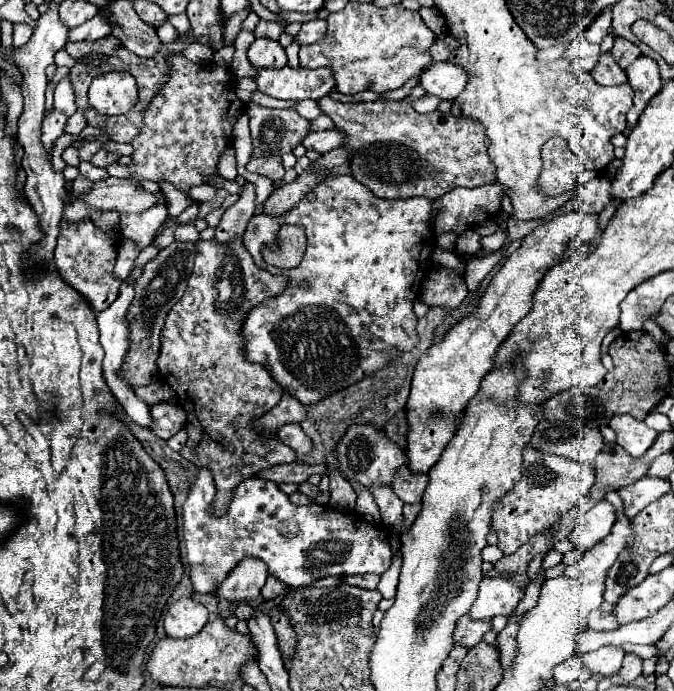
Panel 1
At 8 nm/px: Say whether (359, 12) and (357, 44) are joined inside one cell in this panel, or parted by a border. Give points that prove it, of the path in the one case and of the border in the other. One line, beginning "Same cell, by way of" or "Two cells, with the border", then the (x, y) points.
Same cell, by way of (360, 28)

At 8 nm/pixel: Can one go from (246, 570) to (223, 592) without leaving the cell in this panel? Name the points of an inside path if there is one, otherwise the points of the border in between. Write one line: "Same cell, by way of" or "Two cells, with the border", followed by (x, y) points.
Same cell, by way of (224, 588)

